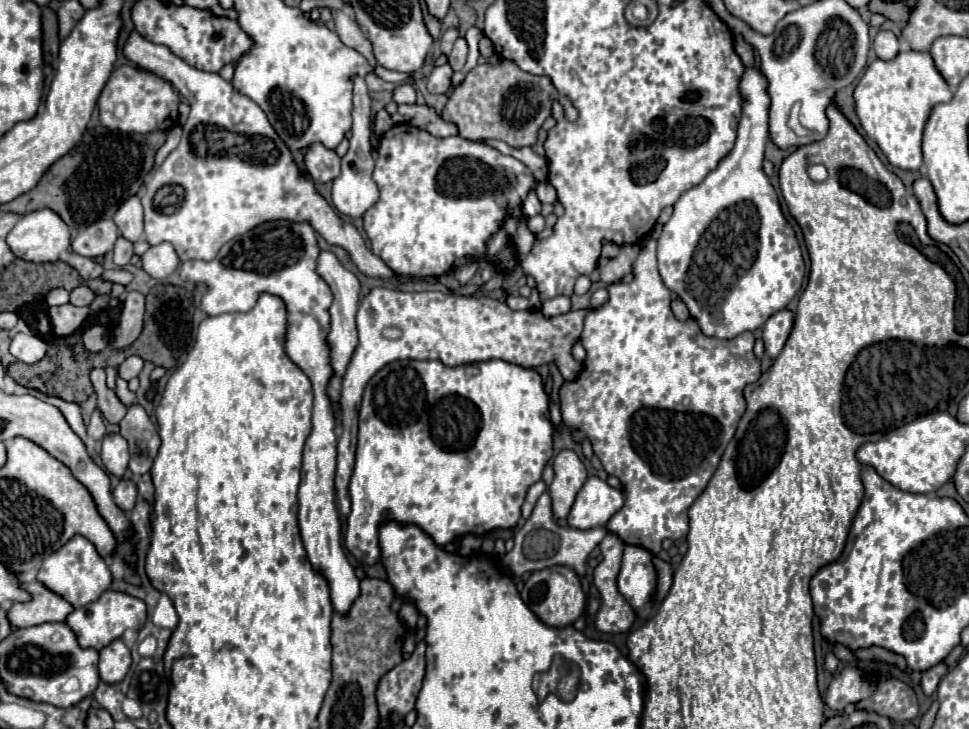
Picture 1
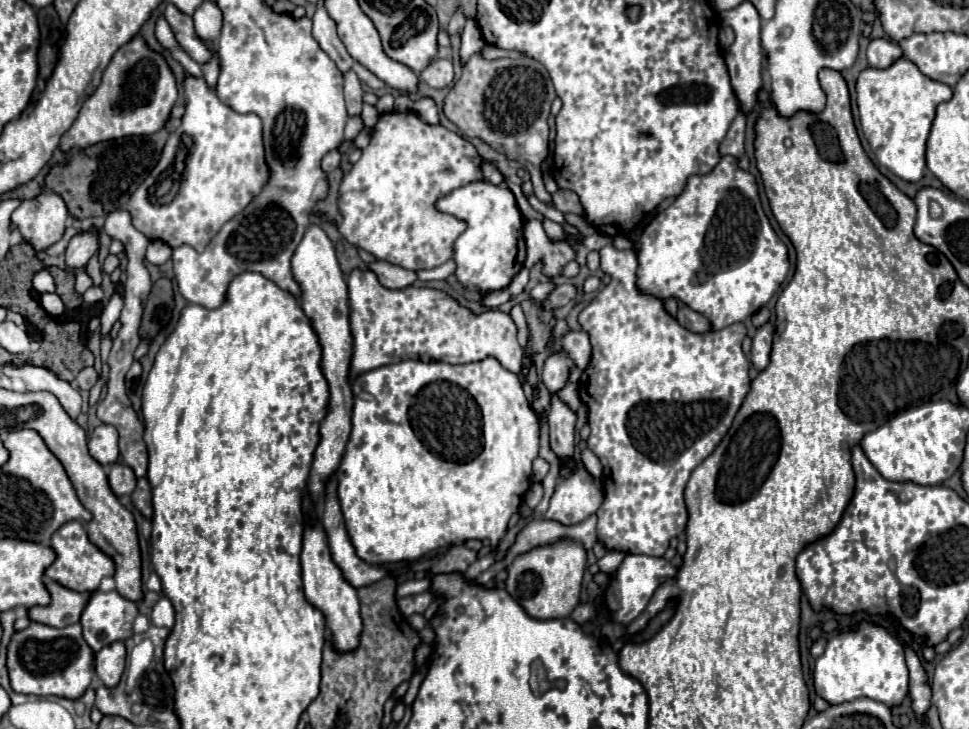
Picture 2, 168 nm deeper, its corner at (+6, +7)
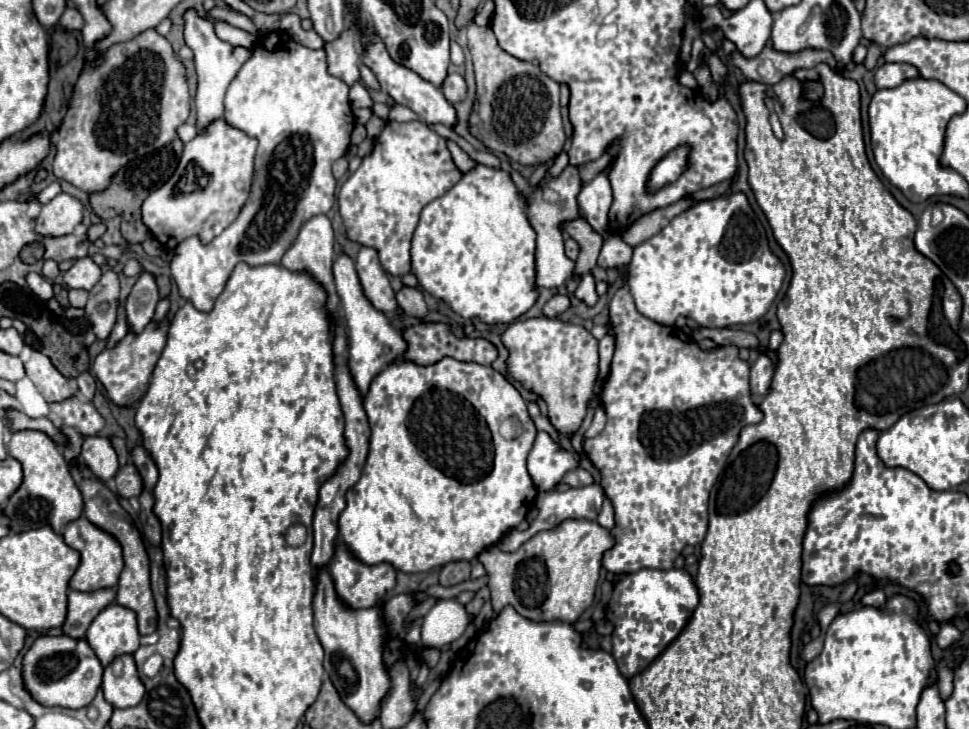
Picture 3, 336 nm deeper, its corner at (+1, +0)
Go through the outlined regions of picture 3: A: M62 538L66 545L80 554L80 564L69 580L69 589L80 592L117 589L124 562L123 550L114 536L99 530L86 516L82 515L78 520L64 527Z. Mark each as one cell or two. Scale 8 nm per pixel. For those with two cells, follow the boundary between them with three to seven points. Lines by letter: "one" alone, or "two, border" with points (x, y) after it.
A: one

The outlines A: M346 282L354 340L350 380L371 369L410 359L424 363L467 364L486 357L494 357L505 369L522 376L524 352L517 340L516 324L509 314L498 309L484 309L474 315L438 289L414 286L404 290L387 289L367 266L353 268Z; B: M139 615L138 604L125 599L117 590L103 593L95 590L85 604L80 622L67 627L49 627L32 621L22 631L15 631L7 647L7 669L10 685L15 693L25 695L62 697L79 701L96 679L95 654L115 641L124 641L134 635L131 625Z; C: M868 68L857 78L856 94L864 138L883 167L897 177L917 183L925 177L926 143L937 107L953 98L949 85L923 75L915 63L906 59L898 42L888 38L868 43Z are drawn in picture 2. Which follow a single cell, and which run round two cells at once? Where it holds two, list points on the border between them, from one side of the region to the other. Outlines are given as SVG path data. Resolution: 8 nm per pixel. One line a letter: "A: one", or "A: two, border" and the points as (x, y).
A: one
B: two, border (80, 622), (82, 636), (95, 652)
C: two, border (904, 56), (901, 56), (886, 68), (868, 66)

